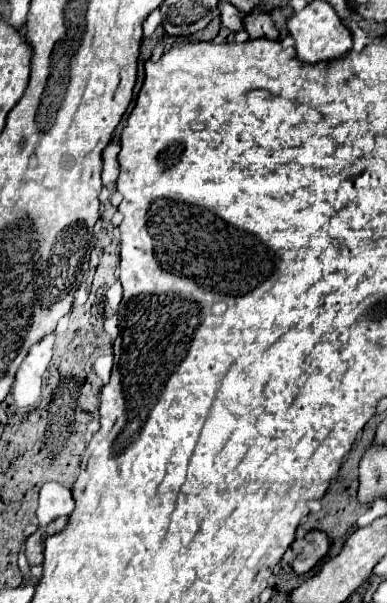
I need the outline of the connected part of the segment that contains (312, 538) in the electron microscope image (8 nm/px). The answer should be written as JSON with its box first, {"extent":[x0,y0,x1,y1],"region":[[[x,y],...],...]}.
{"extent":[291,530,329,574],"region":[[[313,530],[313,532],[307,532],[305,538],[297,540],[293,548],[297,550],[297,558],[293,560],[291,566],[297,574],[305,574],[329,552],[329,540],[325,532]]]}

